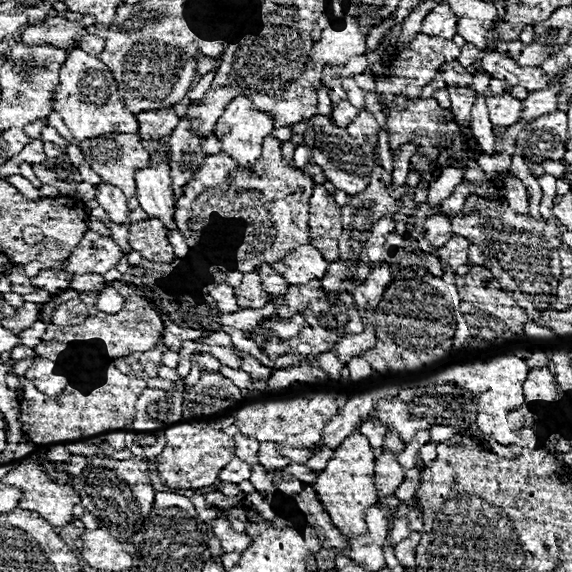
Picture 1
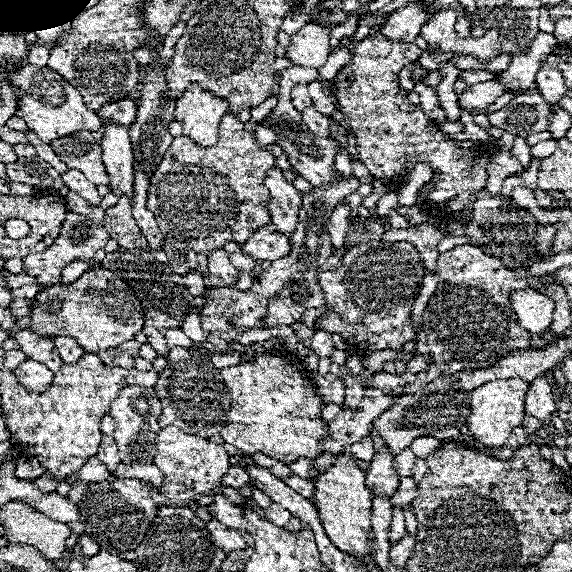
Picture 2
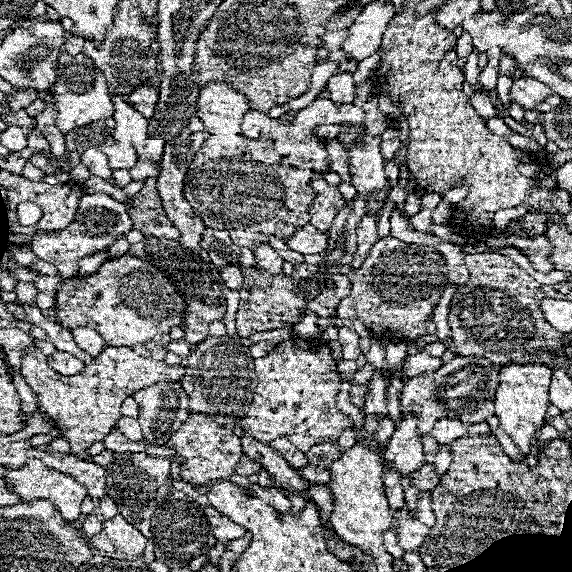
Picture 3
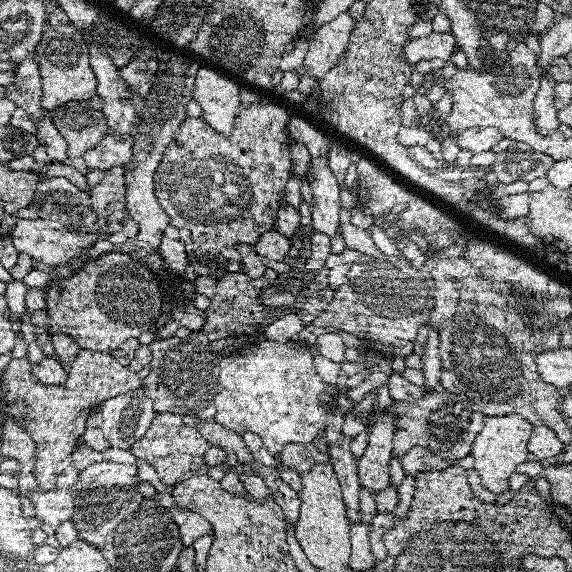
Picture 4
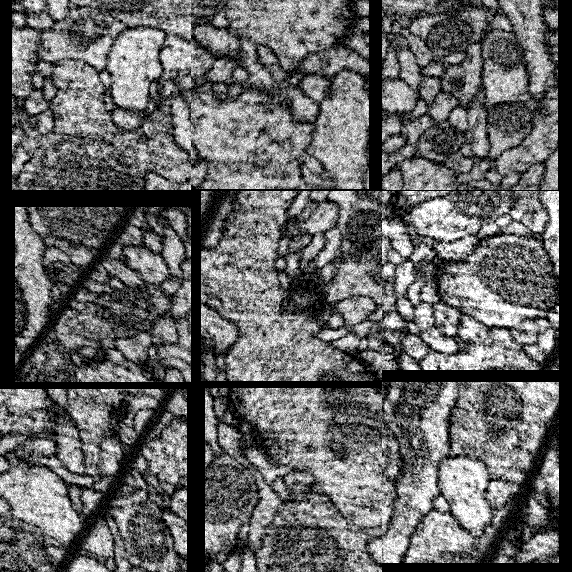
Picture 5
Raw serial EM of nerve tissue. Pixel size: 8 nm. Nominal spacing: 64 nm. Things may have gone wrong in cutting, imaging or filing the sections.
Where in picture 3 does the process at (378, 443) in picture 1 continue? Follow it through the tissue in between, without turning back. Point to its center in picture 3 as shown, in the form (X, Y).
(387, 429)

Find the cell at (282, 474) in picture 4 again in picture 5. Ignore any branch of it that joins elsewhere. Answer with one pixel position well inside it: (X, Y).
(316, 87)

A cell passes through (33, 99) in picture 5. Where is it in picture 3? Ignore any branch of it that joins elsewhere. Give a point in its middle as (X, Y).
(425, 479)

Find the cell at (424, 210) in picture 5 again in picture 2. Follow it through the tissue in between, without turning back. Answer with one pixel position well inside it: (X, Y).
(80, 239)

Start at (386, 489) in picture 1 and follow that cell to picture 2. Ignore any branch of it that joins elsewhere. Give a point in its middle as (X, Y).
(382, 479)

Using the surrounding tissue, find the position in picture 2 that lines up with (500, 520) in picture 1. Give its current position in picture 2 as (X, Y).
(494, 516)

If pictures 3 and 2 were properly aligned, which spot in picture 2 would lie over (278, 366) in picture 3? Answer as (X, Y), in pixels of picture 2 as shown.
(250, 377)

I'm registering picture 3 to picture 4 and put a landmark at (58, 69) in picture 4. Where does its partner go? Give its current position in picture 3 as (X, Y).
(77, 94)

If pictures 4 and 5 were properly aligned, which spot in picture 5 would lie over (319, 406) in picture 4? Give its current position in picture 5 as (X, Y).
(334, 17)

